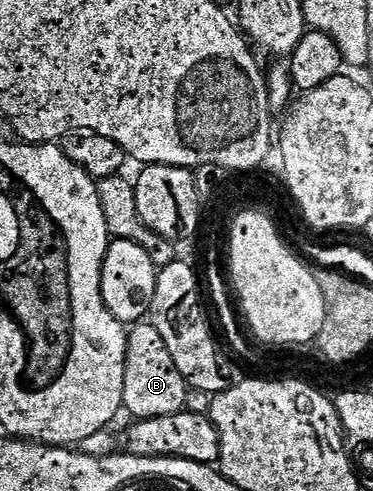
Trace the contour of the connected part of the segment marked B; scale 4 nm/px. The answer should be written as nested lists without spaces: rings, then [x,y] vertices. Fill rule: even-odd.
[[[153,322],[135,323],[129,329],[126,338],[122,395],[125,411],[127,413],[130,411],[134,418],[170,416],[171,413],[187,407],[186,391],[188,391],[187,382],[180,374],[180,370],[176,370],[176,362],[172,362],[172,354],[168,354],[168,346],[164,346],[164,338],[160,338],[160,330],[156,330]]]

